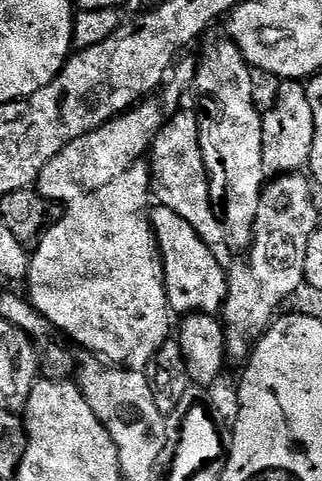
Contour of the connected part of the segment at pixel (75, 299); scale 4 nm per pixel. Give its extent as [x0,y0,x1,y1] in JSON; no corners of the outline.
[27,161,171,369]

